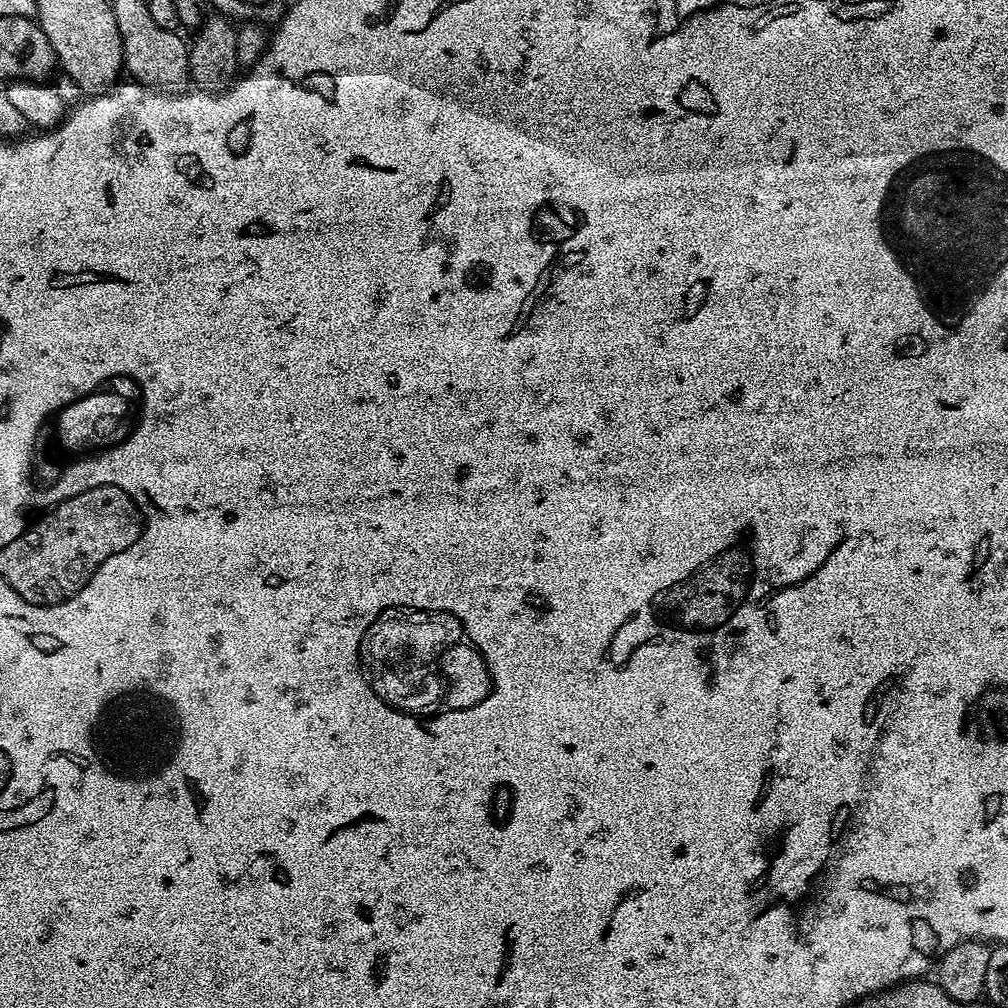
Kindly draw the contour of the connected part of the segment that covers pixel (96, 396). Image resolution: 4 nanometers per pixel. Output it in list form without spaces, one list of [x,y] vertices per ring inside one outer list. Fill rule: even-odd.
[[[108,372],[108,376],[96,380],[88,392],[80,392],[80,396],[72,396],[72,400],[50,410],[46,421],[49,440],[45,444],[43,441],[42,448],[52,452],[51,475],[63,478],[76,464],[100,460],[100,456],[124,448],[124,444],[140,432],[140,424],[144,424],[147,416],[148,392],[144,392],[140,376],[132,376],[132,372]]]

